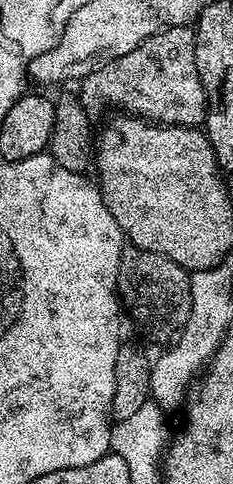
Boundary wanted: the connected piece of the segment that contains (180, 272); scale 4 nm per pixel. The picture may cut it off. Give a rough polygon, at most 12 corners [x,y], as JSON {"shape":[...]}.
{"shape":[[132,244],[119,301],[155,341],[191,316],[190,271]]}

